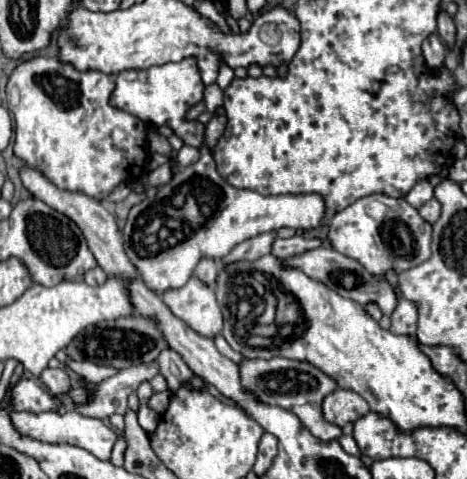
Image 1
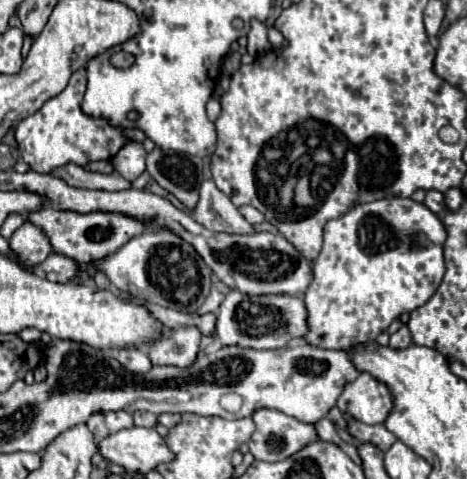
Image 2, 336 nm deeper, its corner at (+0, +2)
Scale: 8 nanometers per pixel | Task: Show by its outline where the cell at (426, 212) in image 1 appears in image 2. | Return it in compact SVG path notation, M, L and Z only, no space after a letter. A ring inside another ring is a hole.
M427 191L425 205L427 205L435 215L443 215L443 213L447 211L447 209L445 209L445 203L443 203L443 193L441 193L441 191Z

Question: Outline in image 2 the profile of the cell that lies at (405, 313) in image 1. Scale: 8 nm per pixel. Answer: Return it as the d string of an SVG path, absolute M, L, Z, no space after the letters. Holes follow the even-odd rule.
M403 325L397 333L391 335L389 347L391 347L391 349L407 349L409 345L411 345L411 335L409 335L409 329Z

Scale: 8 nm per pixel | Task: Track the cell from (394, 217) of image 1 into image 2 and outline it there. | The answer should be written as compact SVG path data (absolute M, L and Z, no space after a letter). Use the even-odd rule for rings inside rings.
M407 197L379 199L373 203L355 205L343 217L325 225L325 239L319 259L313 263L313 281L305 291L307 307L307 335L305 343L319 349L355 349L367 347L375 337L385 331L401 313L411 313L425 305L445 275L443 243L445 227L441 219L423 203Z

